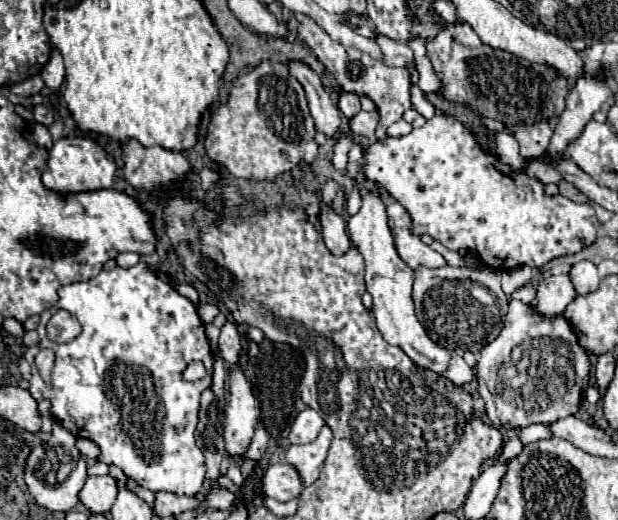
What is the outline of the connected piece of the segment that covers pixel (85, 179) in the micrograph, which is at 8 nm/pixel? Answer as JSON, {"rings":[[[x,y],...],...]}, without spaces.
{"rings":[[[87,136],[61,138],[49,150],[49,162],[47,162],[47,172],[43,172],[43,184],[59,194],[101,190],[113,186],[115,172],[117,172],[117,164],[107,158],[107,152],[93,138]]]}

